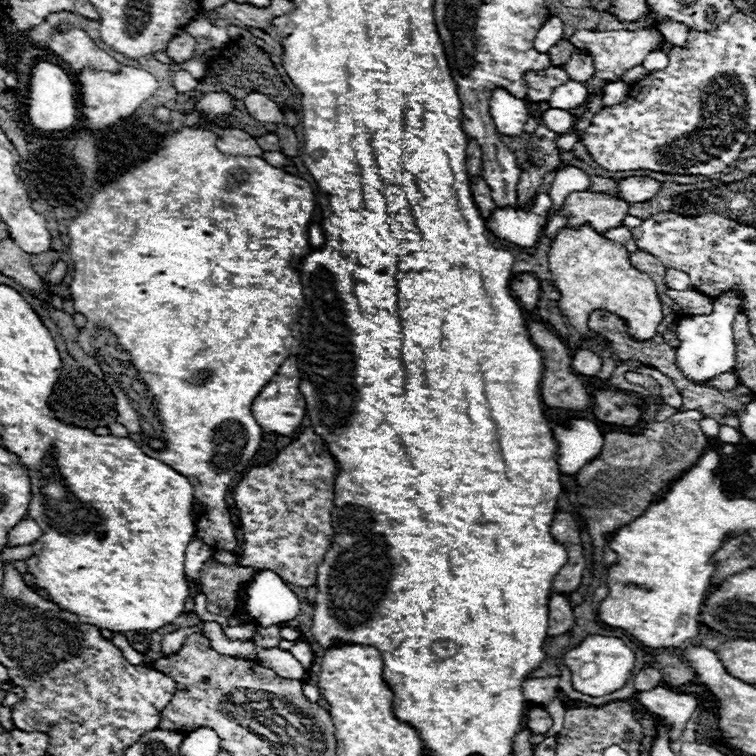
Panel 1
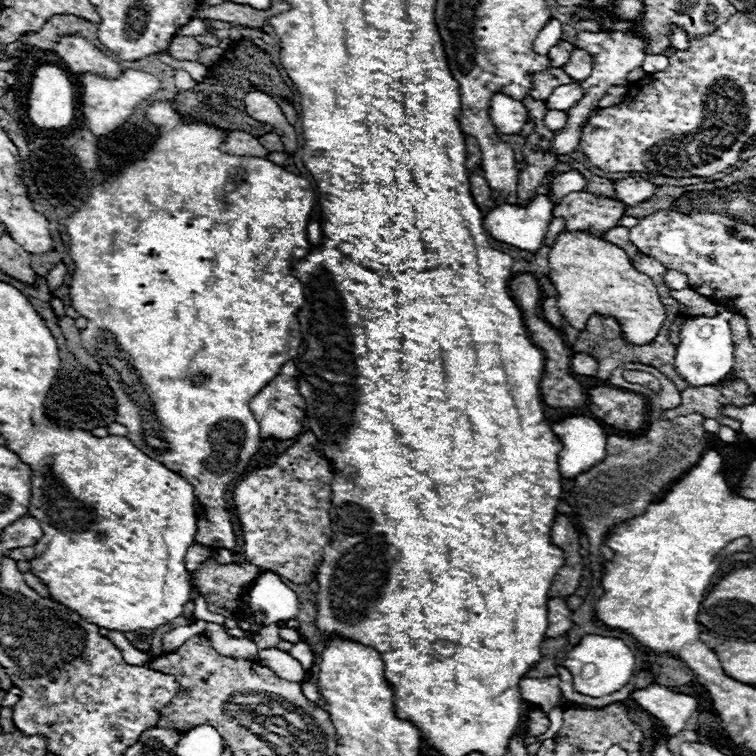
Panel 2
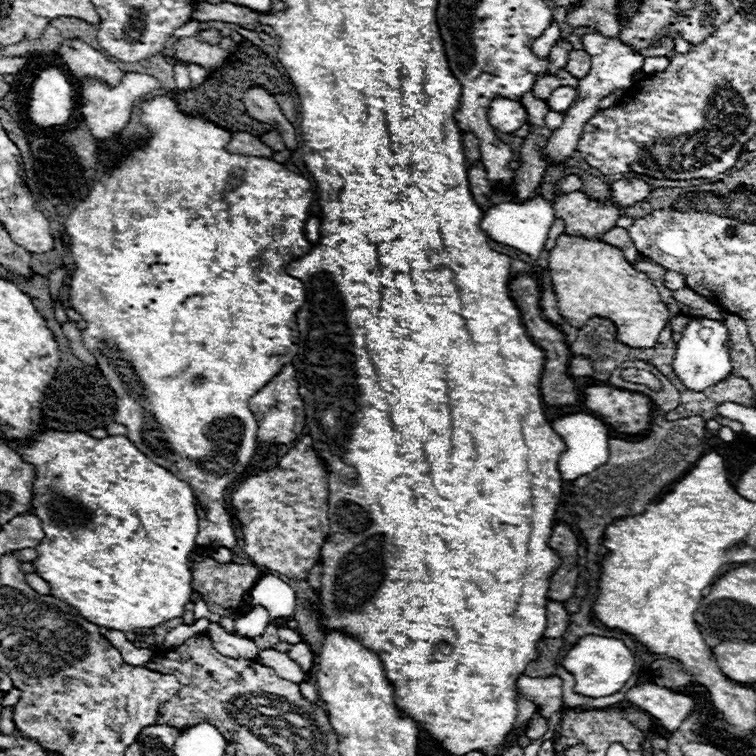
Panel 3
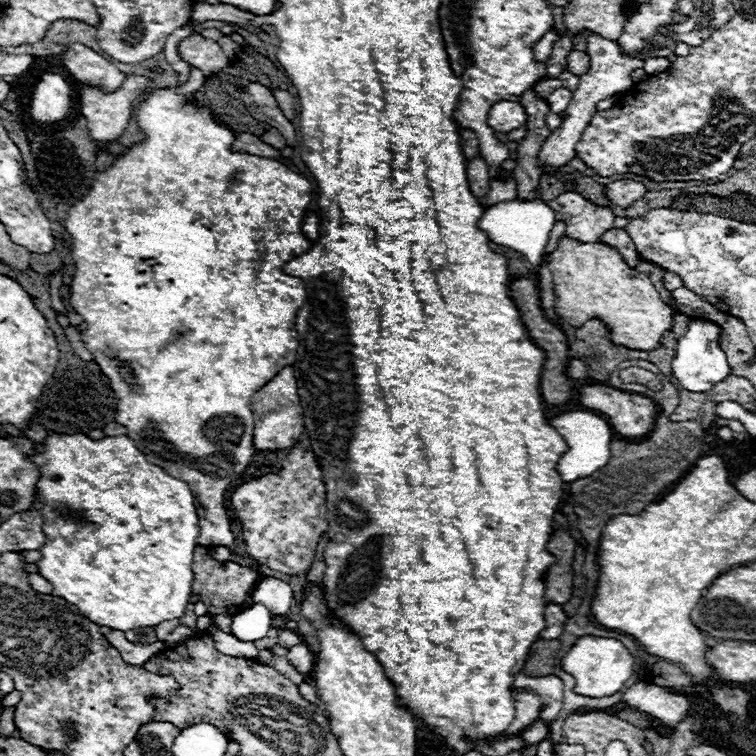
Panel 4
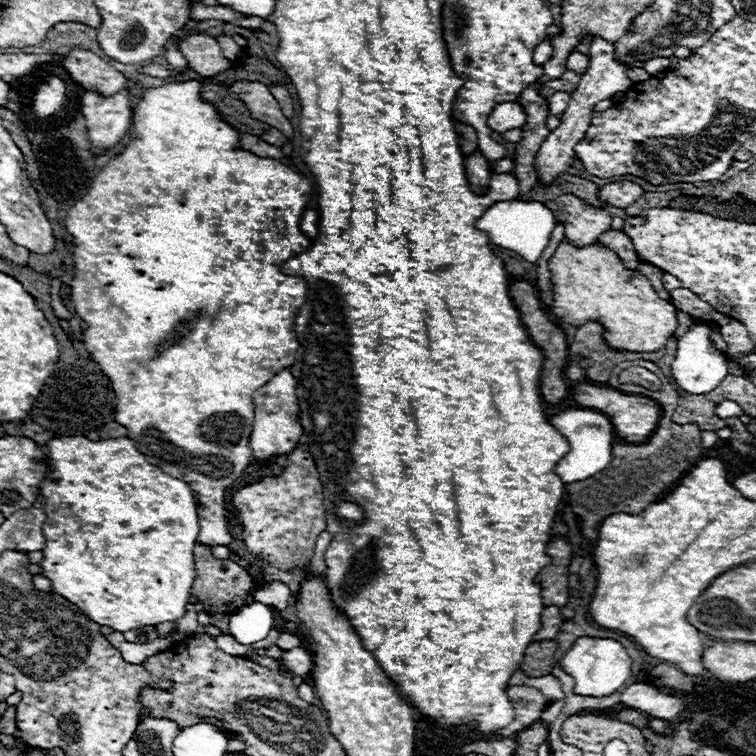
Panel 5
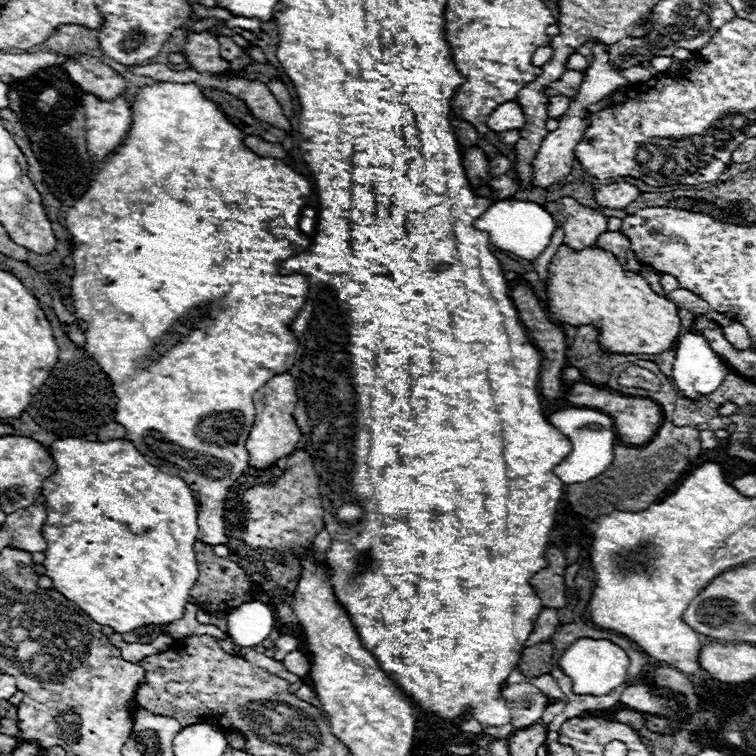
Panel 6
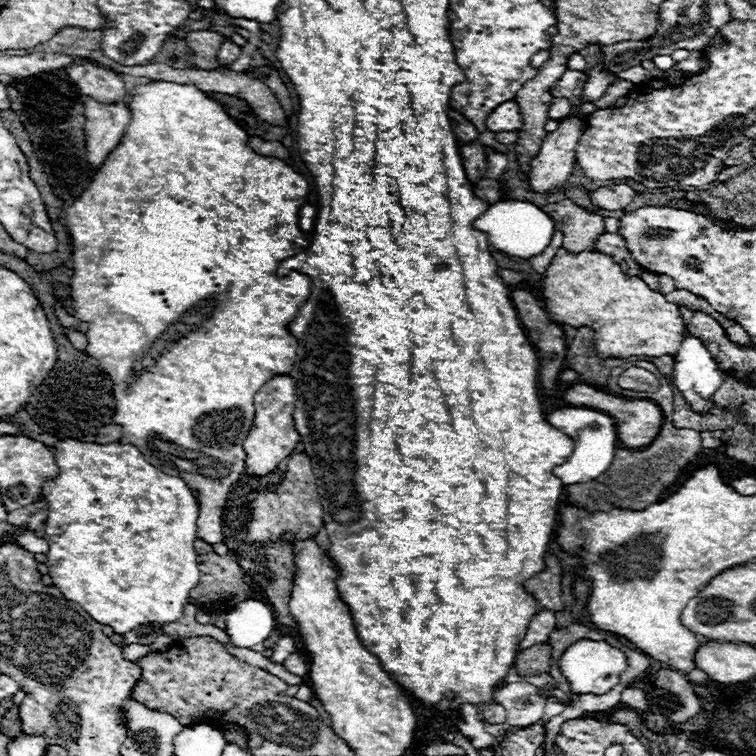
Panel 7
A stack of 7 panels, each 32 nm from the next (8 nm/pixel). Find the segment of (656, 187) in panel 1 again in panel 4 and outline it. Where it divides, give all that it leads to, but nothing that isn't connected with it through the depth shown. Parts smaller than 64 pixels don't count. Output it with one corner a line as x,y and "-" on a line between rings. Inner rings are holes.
618,180
618,182
610,182
606,186
606,198
614,206
622,206
622,208
632,206
636,200
644,198
646,192
648,192
646,186
636,180

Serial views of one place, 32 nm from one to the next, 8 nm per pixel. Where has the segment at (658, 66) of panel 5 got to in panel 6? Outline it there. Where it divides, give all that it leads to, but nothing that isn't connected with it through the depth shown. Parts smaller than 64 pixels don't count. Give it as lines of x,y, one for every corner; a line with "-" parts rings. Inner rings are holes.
658,56
658,58
652,58
650,60
650,66
648,66
648,70
652,72
652,74
658,74
658,72
666,72
668,68
672,66
672,58
668,58
668,56

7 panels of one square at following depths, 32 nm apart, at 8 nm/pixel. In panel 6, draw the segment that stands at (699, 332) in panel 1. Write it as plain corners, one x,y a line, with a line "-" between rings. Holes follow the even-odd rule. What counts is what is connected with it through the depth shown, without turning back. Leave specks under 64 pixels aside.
686,332
678,340
672,378
684,396
706,396
714,392
726,378
728,366
710,348
702,334

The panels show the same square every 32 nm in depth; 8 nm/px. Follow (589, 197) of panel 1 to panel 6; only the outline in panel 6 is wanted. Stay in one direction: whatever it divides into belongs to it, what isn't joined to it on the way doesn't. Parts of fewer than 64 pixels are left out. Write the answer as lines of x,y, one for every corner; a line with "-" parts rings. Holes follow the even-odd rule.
564,196
544,206
552,212
556,224
564,228
564,244
570,248
588,248
596,244
596,238
608,230
608,216
600,210
578,204
578,200

